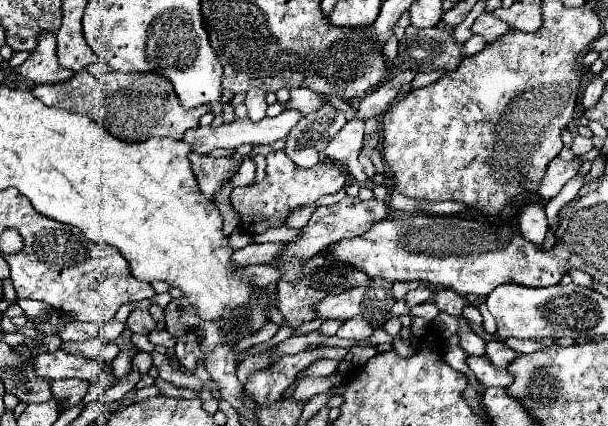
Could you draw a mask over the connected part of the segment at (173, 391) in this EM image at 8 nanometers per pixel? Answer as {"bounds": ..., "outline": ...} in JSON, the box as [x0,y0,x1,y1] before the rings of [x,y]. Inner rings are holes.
{"bounds":[156,378,200,398],"outline":[[[156,378],[156,386],[162,390],[164,396],[170,396],[170,398],[198,398],[200,394],[194,392],[194,390],[186,390],[186,388],[178,388],[178,386],[172,386],[168,382],[164,382],[162,378]]]}

